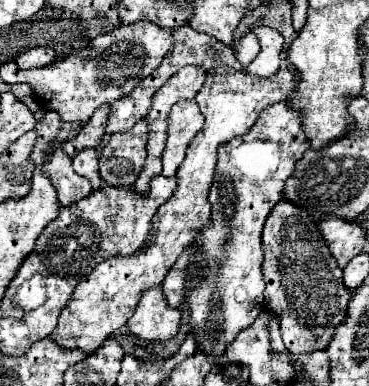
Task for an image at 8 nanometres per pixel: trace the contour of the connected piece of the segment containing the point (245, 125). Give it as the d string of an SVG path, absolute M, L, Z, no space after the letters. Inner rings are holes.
M282 57L278 72L270 78L254 78L230 66L220 66L206 72L206 84L196 96L196 102L206 122L204 128L196 134L196 138L190 142L186 158L178 168L180 182L174 196L158 210L154 218L156 234L148 242L146 250L140 250L136 256L108 258L82 278L82 282L72 294L72 300L60 312L56 330L50 334L60 346L94 352L108 336L112 336L128 322L142 292L152 286L158 286L164 280L178 256L196 240L200 228L210 222L208 192L216 172L218 146L248 132L248 128L252 128L252 124L258 120L260 112L266 106L282 102L292 90L292 86L294 74L288 70L286 57Z

